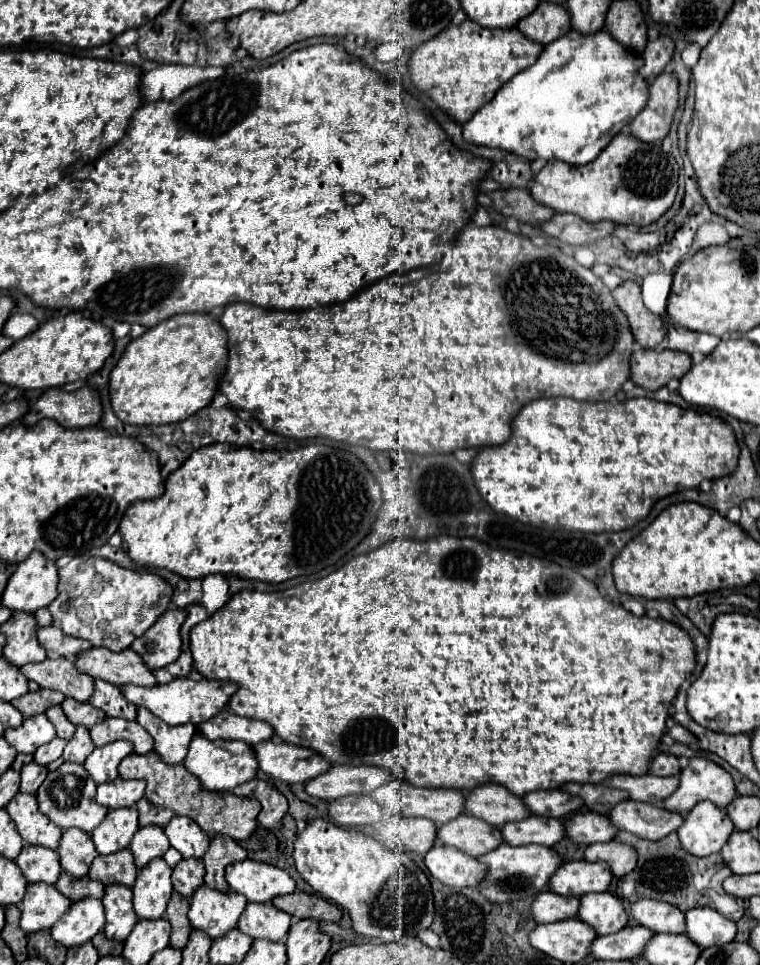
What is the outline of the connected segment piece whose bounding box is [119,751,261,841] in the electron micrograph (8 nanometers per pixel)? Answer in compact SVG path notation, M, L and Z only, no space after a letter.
M149 751L145 755L131 753L119 763L119 775L123 779L145 779L147 801L151 801L153 805L169 807L177 815L189 815L209 835L223 833L233 837L235 841L243 841L257 829L257 815L261 811L259 801L249 797L237 797L231 791L207 791L201 787L199 779L185 769L183 763L177 765L163 763L155 751Z

